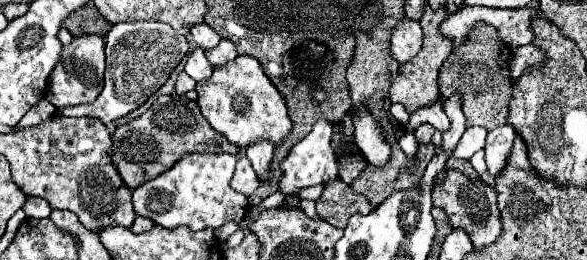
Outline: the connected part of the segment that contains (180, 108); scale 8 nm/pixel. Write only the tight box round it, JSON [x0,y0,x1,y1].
[113,94,239,190]

